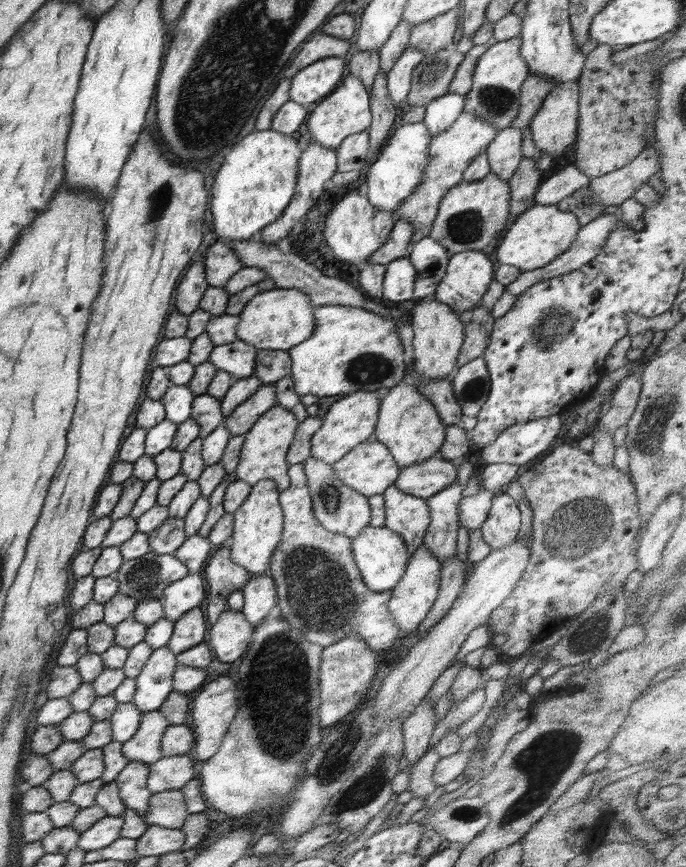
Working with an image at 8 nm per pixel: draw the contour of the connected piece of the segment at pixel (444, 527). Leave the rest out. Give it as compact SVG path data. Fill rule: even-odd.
M460 481L427 498L430 524L423 543L441 564L456 555L456 537L459 522L459 504L463 499Z

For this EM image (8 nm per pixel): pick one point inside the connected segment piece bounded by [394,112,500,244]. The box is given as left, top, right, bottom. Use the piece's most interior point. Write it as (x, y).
(451, 152)

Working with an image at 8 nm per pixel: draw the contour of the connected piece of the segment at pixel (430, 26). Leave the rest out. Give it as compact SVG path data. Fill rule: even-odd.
M459 7L411 27L409 44L419 48L424 54L448 47L458 28Z

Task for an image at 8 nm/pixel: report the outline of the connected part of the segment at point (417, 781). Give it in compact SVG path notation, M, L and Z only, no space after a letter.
M432 747L418 762L414 762L414 766L410 766L409 790L414 797L426 798L436 790L437 784L432 782L432 776L440 760L441 757Z

